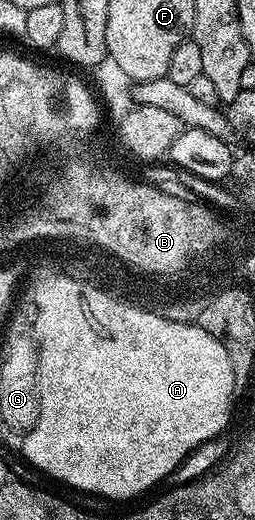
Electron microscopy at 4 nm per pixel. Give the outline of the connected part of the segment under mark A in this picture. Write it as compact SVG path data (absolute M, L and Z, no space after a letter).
M67 277L65 280L39 280L38 307L41 309L41 326L43 337L42 375L46 385L50 387L50 399L44 397L44 403L50 405L50 413L54 417L42 417L37 432L33 433L26 444L25 460L38 469L43 469L50 477L71 485L74 489L83 489L86 493L99 493L102 497L115 497L122 501L125 497L138 497L149 491L153 485L158 485L193 449L201 447L205 441L218 437L226 429L230 421L230 408L234 405L234 372L232 359L228 359L228 351L224 343L217 341L208 331L201 330L184 322L174 322L162 318L152 310L127 308L120 297L86 281Z

